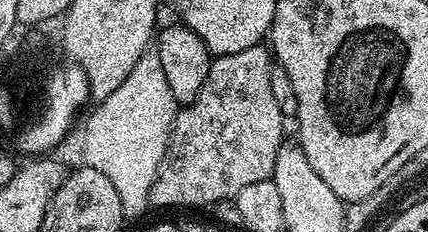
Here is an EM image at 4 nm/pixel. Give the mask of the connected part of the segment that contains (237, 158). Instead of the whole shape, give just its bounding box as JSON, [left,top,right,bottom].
[149,43,286,208]

